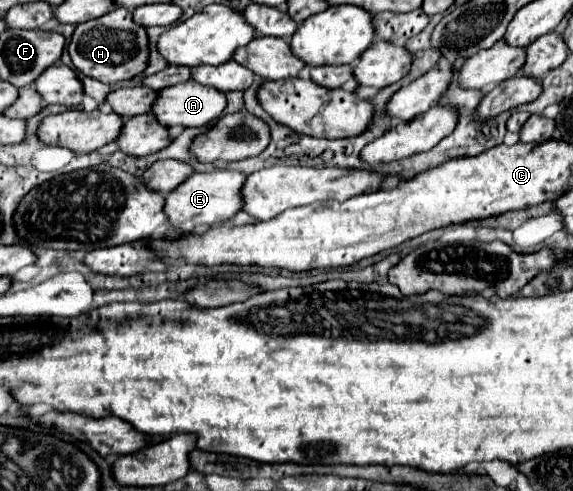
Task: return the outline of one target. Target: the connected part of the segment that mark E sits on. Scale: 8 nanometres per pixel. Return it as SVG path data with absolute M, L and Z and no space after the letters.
M215 169L207 173L193 173L185 183L175 187L165 197L165 215L175 229L189 233L203 233L211 225L219 225L241 211L241 185L245 183L245 173L235 169Z

